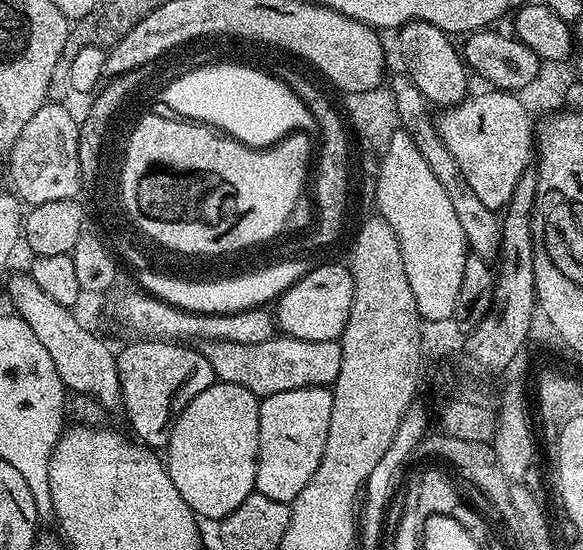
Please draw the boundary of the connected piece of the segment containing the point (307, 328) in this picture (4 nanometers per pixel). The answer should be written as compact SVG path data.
M324 264L321 268L312 266L275 301L276 326L283 335L310 342L339 340L350 318L351 305L351 271L340 264Z

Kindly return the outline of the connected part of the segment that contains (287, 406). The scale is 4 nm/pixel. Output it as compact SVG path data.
M331 387L282 390L260 400L255 491L283 504L291 504L294 498L298 498L298 494L302 494L302 486L306 486L306 482L314 478L314 470L318 470L318 462L322 462L322 450L326 450L326 434L330 430L331 409Z

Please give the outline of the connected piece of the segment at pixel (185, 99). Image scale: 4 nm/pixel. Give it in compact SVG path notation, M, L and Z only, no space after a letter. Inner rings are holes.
M208 64L205 68L196 68L193 72L184 72L181 76L176 76L168 85L164 88L164 104L169 113L179 114L183 119L190 120L193 122L199 122L201 124L207 124L227 135L230 135L235 138L235 140L241 140L243 144L248 144L252 148L267 148L270 144L276 144L278 141L283 140L286 136L286 126L282 126L280 122L280 116L276 114L276 110L270 110L264 106L270 104L270 78L273 76L273 73L268 70L259 72L256 68L247 68L244 64Z

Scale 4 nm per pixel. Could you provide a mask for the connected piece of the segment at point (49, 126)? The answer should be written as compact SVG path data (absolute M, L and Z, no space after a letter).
M45 102L34 113L34 118L22 126L22 134L18 134L6 153L8 176L12 179L11 191L28 206L75 200L82 192L81 125L62 105L52 103Z

